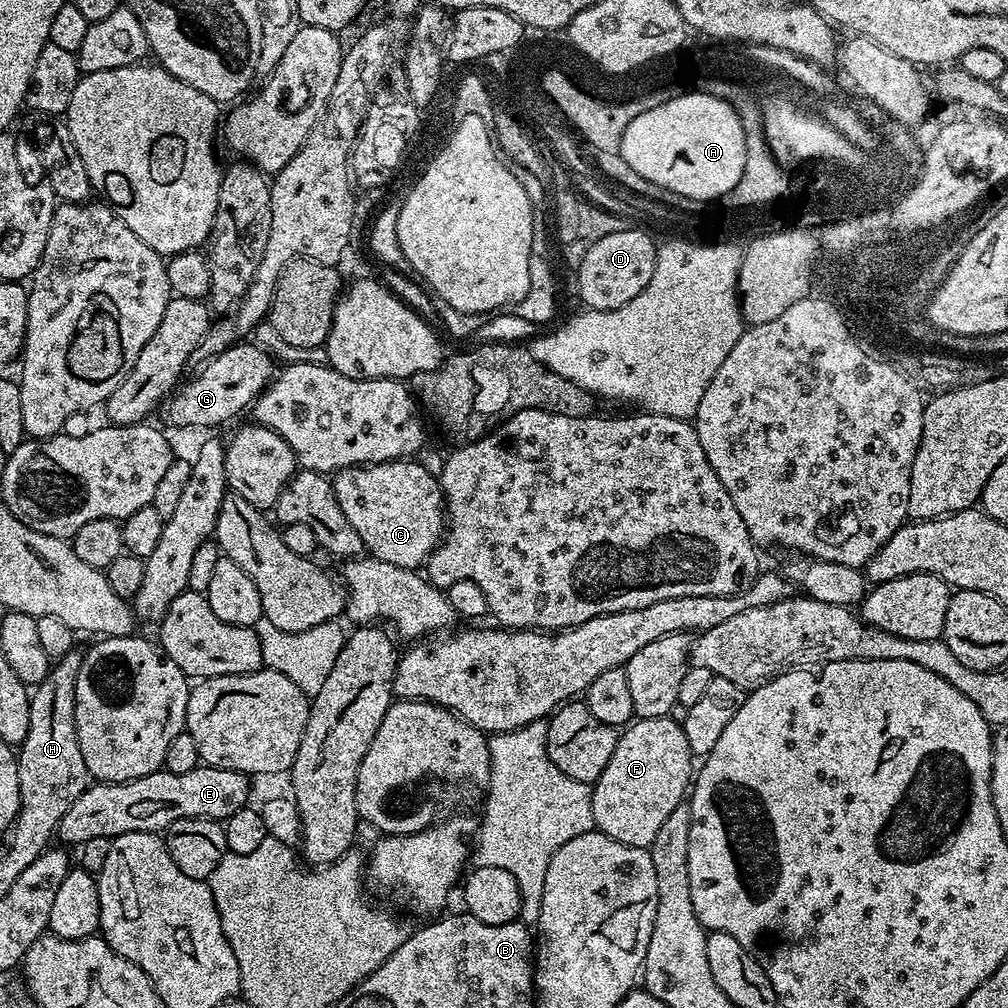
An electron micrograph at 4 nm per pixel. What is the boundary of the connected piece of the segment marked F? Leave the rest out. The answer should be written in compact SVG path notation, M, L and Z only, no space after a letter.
M659 716L629 723L619 733L614 754L610 762L606 762L606 770L602 770L592 788L592 823L599 831L618 842L635 848L648 848L654 842L658 830L662 830L662 822L670 818L689 791L694 776L694 757L686 742L683 723L679 719L672 719Z

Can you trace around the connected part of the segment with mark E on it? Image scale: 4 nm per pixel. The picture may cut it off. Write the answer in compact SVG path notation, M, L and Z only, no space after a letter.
M201 766L190 770L186 774L170 774L163 770L154 774L146 774L137 780L122 782L121 784L89 783L78 798L66 810L66 814L60 820L58 836L65 840L65 845L79 846L90 838L106 836L115 838L131 832L155 832L163 833L176 820L182 818L202 818L203 820L225 821L230 814L234 814L239 808L245 807L248 800L249 777L242 772L235 772L229 768L214 768Z

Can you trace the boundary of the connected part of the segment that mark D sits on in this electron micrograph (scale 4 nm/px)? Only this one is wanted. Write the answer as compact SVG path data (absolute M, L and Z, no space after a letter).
M631 226L626 230L619 230L618 233L606 234L585 247L579 268L575 269L576 288L580 291L580 300L585 309L593 312L609 312L615 308L626 306L637 294L648 285L656 265L657 241L652 241L648 232L643 232L637 226Z

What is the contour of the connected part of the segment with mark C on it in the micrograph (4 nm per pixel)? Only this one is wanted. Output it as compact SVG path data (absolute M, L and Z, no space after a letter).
M383 460L371 466L341 468L335 473L332 488L346 514L346 522L358 530L365 549L373 557L416 570L442 539L446 528L446 505L434 472L412 463L416 462Z

